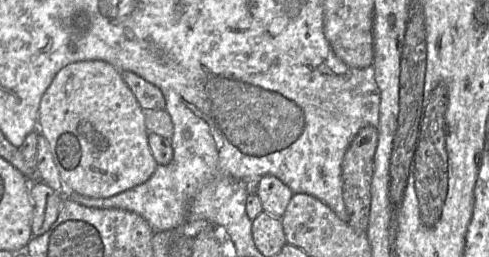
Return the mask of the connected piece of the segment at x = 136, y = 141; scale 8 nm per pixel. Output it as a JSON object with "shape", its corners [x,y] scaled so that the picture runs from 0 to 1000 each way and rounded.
{"shape":[[[164,237],[129,261],[84,381],[78,518],[96,545],[139,747],[225,770],[303,704],[321,630],[303,564],[297,432],[227,249]]]}

